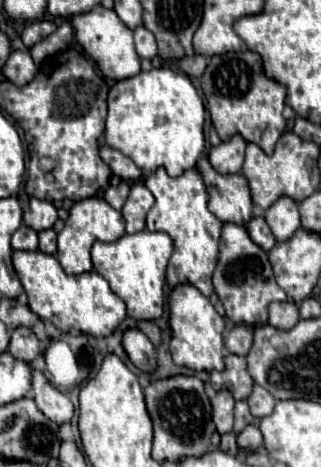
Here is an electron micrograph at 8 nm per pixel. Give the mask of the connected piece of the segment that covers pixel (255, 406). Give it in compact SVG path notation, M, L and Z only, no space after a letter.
M255 385L253 387L253 393L251 397L247 399L249 403L249 409L255 417L265 417L265 415L271 415L273 413L273 407L275 407L275 399L269 395L269 391L265 391L261 385Z

